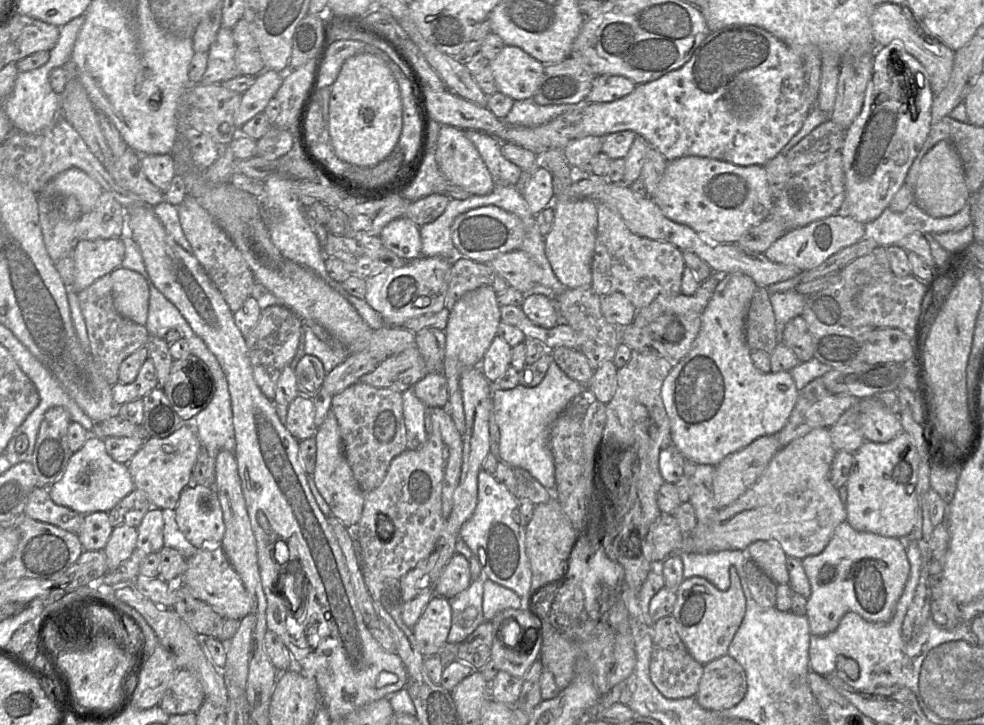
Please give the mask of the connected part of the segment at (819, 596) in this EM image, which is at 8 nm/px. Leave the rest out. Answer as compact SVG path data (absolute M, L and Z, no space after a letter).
M846 521L836 528L829 544L820 554L806 557L801 562L811 586L811 595L807 599L806 607L810 633L812 636L820 637L835 631L848 612L857 613L871 623L889 622L895 613L910 573L904 541L870 532L858 532Z

